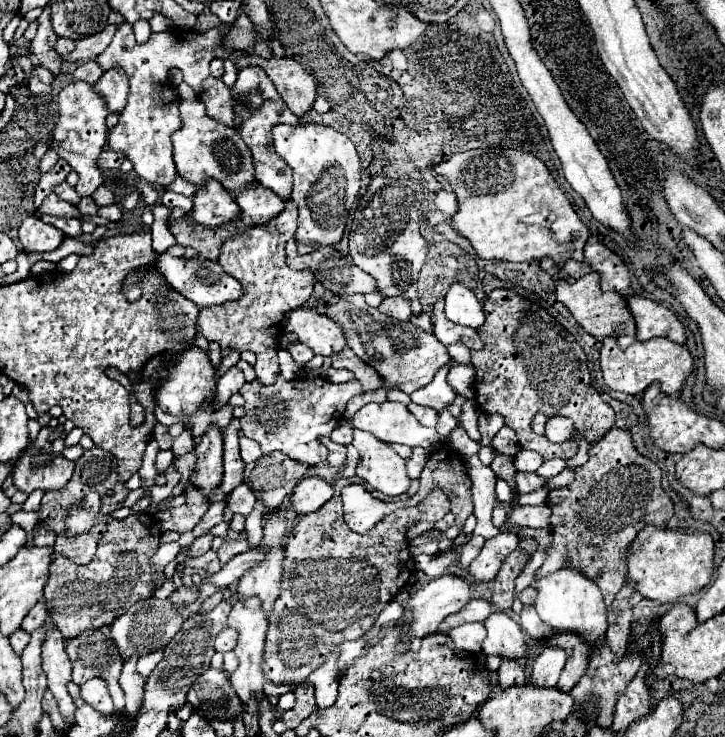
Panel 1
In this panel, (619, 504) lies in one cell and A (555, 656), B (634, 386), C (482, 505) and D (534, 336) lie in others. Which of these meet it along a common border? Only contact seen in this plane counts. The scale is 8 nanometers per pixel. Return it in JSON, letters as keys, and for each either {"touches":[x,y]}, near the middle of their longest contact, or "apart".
{"A":"apart","B":"apart","C":"apart","D":{"touches":[603,435]}}

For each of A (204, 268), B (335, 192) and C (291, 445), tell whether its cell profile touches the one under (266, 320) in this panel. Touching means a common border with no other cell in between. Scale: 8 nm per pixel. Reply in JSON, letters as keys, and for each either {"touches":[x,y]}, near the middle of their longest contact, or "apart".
{"A":{"touches":[233,278]},"B":{"touches":[296,205]},"C":{"touches":[266,383]}}

